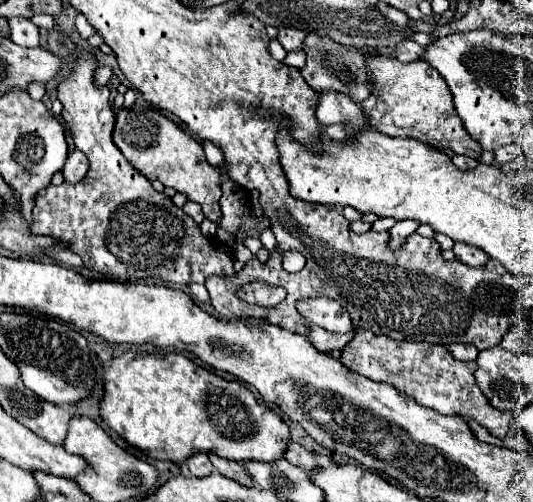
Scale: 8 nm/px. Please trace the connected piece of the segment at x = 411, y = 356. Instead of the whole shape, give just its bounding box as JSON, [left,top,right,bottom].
[341,329,511,439]

